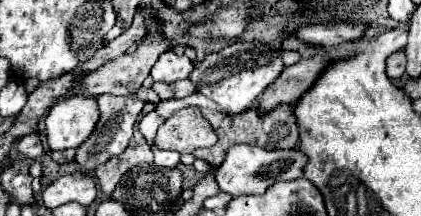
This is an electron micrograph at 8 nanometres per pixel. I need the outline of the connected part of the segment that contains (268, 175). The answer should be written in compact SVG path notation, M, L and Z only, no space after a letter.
M234 145L234 147L230 147L224 163L216 169L216 181L218 181L220 191L230 193L232 197L258 195L258 193L264 193L268 187L272 187L278 181L300 179L306 163L308 163L308 157L298 147L268 151L268 149L250 147L250 145Z

